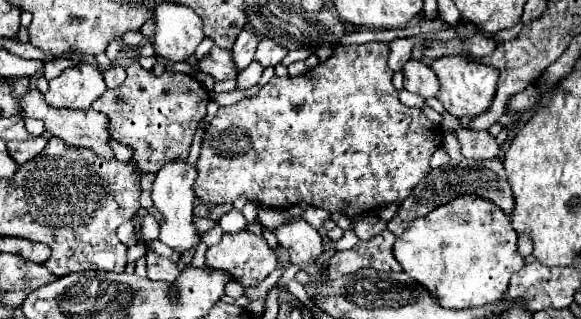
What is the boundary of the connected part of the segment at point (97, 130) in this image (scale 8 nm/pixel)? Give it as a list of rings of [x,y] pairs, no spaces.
[[[36,89],[28,91],[28,95],[24,95],[22,109],[26,111],[26,117],[42,119],[46,123],[46,131],[50,131],[54,137],[60,137],[62,141],[66,141],[66,145],[92,149],[100,159],[112,159],[114,157],[114,151],[110,149],[108,117],[104,113],[98,113],[98,111],[92,111],[92,109],[88,109],[88,111],[60,111],[60,109],[54,109],[52,105],[48,105],[44,101],[44,95]]]

